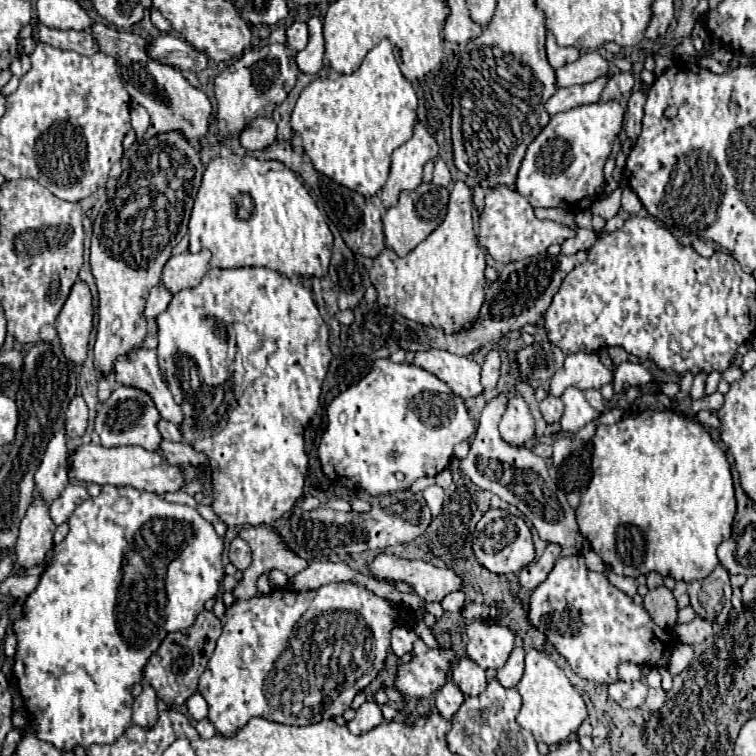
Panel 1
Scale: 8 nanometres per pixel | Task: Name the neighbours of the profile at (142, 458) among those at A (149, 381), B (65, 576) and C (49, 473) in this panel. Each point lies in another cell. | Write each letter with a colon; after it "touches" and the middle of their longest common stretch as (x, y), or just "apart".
A: apart
B: touches (131, 487)
C: touches (67, 468)

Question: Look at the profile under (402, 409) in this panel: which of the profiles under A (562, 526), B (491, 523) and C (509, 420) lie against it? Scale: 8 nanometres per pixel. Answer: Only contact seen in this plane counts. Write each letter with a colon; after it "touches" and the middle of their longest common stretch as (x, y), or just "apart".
A: touches (475, 431)
B: apart
C: apart

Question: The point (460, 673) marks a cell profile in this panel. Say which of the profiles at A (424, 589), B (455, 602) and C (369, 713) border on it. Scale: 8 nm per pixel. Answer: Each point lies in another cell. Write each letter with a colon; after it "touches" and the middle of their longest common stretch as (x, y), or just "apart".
A: apart
B: apart
C: apart

